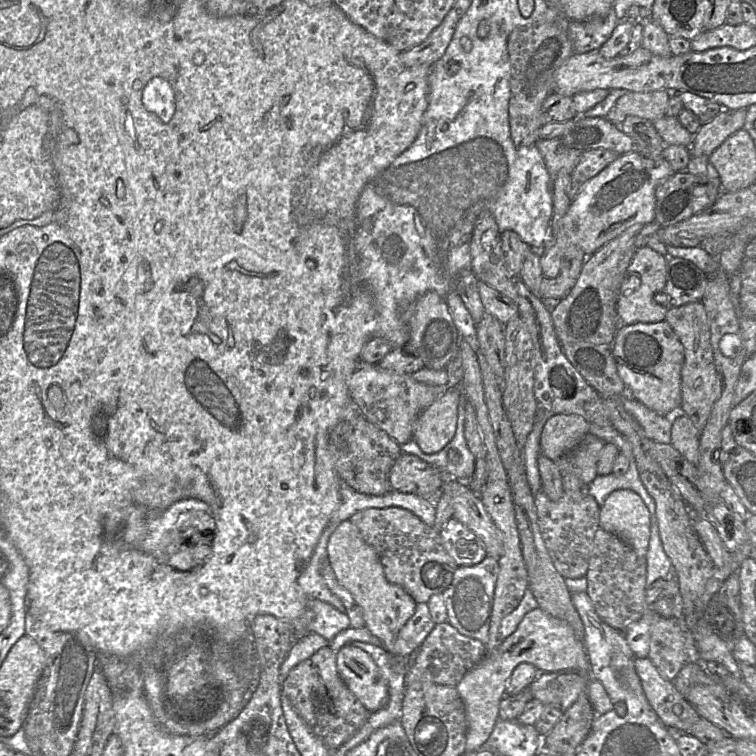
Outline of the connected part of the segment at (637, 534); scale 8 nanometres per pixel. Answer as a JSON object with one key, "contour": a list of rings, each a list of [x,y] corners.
{"contour":[[[616,490],[600,510],[600,527],[626,542],[645,558],[651,534],[651,515],[643,499],[632,490]]]}

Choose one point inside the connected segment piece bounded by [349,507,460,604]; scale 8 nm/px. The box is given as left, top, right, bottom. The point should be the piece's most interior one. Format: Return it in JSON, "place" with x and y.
{"place":[412,554]}

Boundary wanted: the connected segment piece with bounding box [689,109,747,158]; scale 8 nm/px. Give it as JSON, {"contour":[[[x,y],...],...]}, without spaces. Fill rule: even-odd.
{"contour":[[[723,109],[711,121],[703,123],[693,136],[691,155],[709,158],[729,136],[744,129],[746,115],[746,109]]]}

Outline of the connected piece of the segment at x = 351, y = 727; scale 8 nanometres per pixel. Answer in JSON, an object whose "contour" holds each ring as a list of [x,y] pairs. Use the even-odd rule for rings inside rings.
{"contour":[[[330,646],[321,648],[294,667],[284,679],[282,694],[311,731],[331,749],[337,749],[349,740],[371,713],[341,679],[336,666],[336,652]]]}

